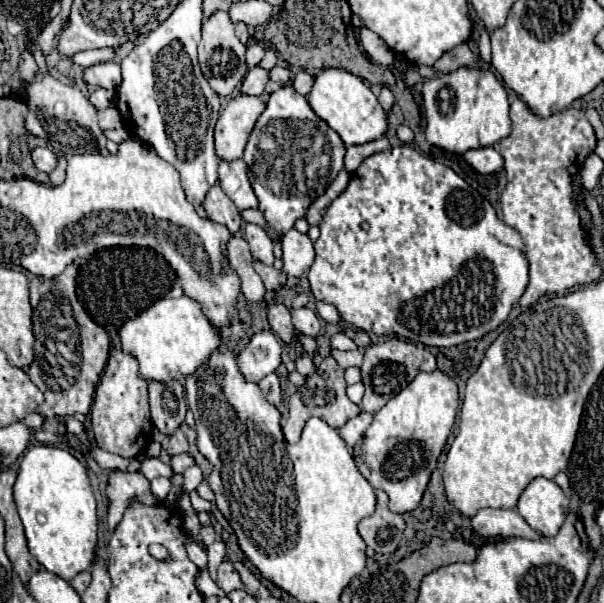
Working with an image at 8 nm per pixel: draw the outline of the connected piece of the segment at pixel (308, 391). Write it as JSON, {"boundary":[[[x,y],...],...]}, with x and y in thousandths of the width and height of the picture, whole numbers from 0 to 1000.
{"boundary":[[[536,594],[533,604],[523,610],[523,617],[517,624],[507,627],[507,637],[500,643],[493,643],[493,650],[477,663],[477,697],[470,703],[470,726],[487,736],[497,730],[497,716],[503,710],[503,700],[517,690],[533,693],[536,700],[543,700],[553,710],[563,710],[566,700],[579,697],[583,690],[596,687],[596,673],[583,670],[579,660],[573,657],[573,633],[566,624],[566,610],[553,600],[553,594]]]}

